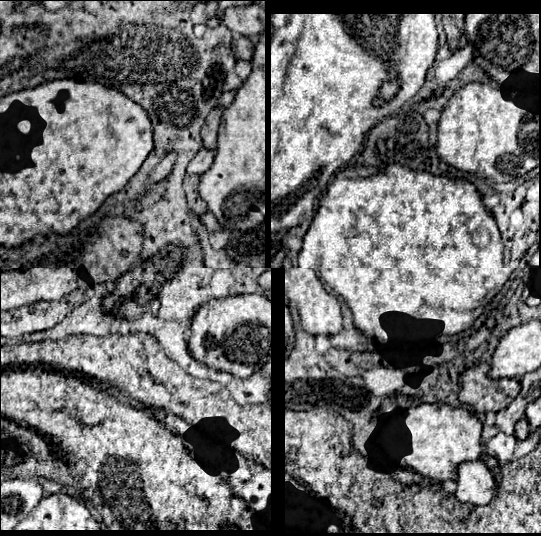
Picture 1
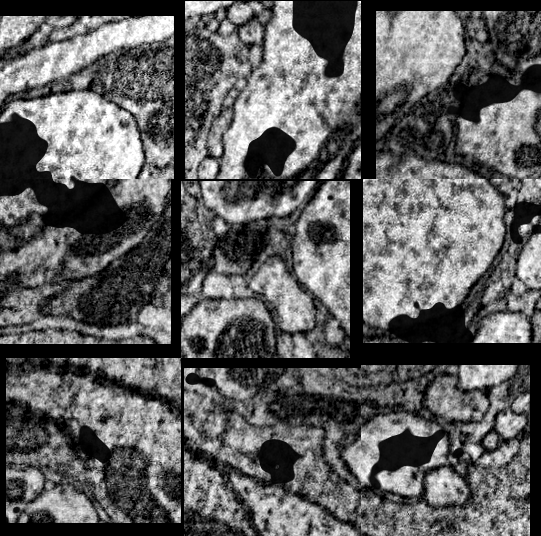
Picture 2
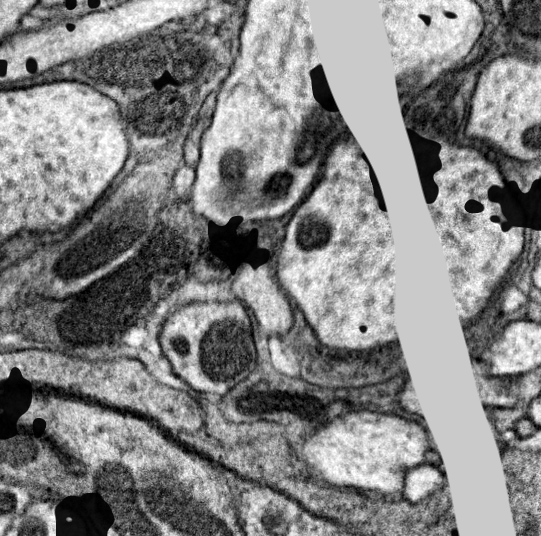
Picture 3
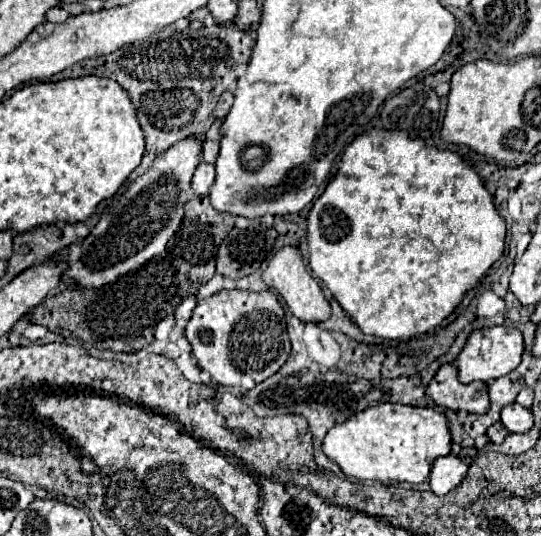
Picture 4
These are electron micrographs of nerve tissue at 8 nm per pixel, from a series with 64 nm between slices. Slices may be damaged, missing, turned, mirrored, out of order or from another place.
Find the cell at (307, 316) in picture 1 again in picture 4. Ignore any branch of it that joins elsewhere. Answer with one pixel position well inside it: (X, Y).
(286, 273)

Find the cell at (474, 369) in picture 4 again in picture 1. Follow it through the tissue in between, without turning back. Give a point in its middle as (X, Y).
(521, 350)

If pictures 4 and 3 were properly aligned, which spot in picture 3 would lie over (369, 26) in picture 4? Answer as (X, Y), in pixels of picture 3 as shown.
(403, 18)

